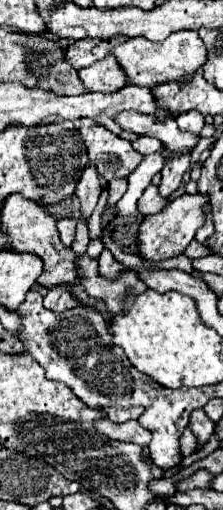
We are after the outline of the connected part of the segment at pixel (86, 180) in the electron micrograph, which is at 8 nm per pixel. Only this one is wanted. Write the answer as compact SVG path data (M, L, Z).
M85 166L79 182L77 182L77 190L75 190L77 198L81 200L81 214L83 218L89 218L91 212L97 206L99 194L101 194L101 184L99 184L99 174L93 166Z

